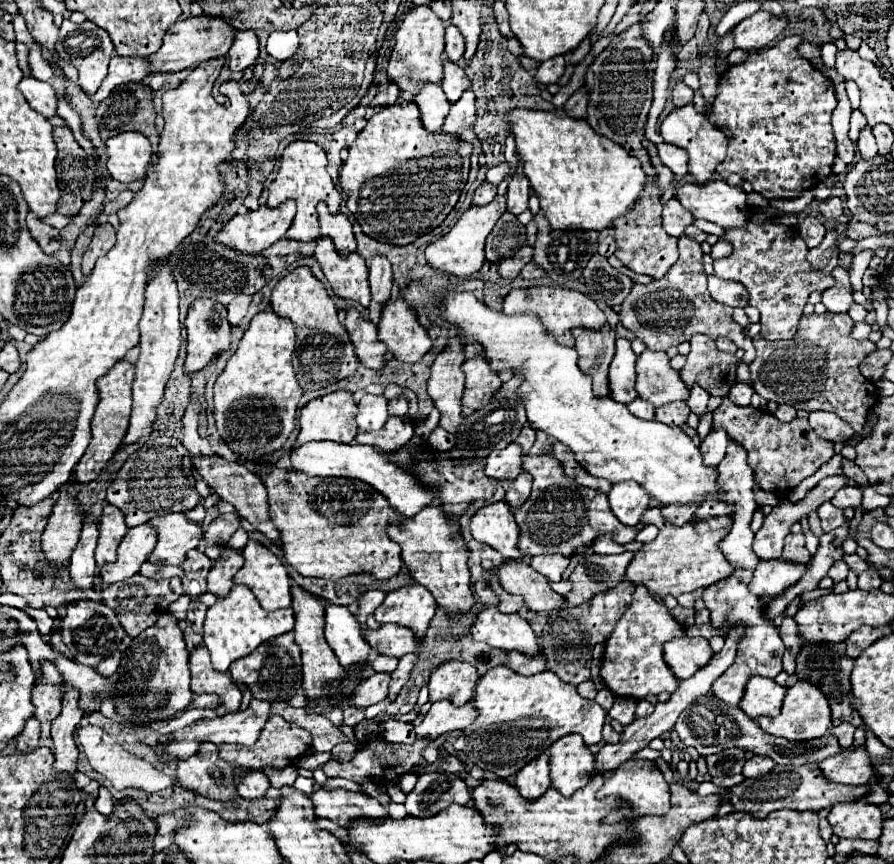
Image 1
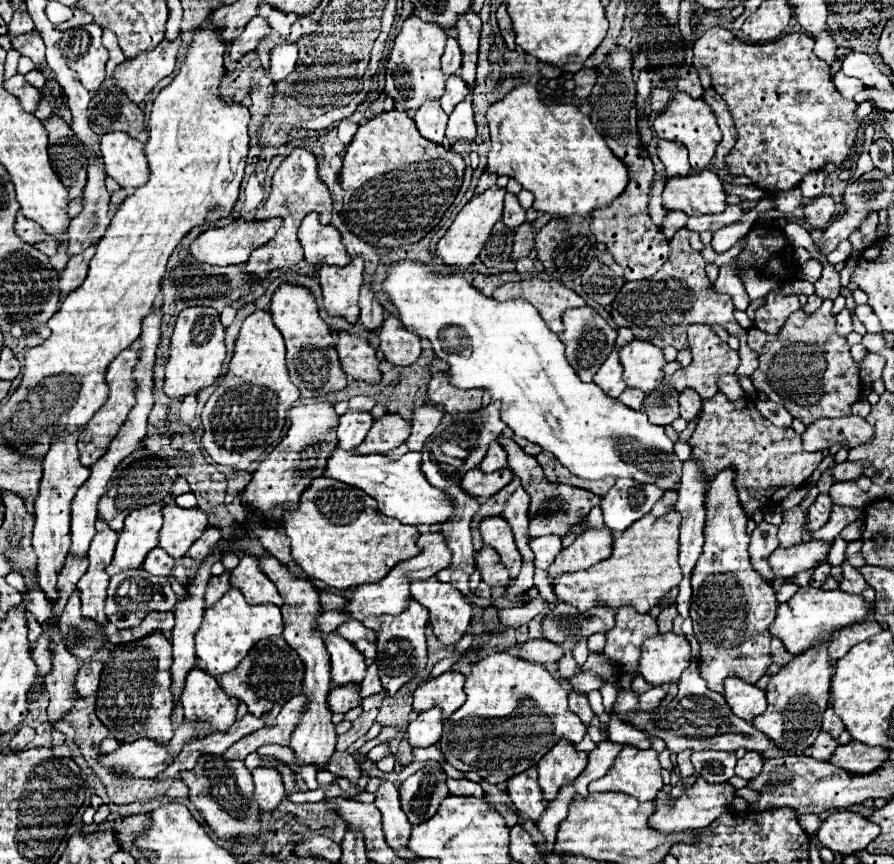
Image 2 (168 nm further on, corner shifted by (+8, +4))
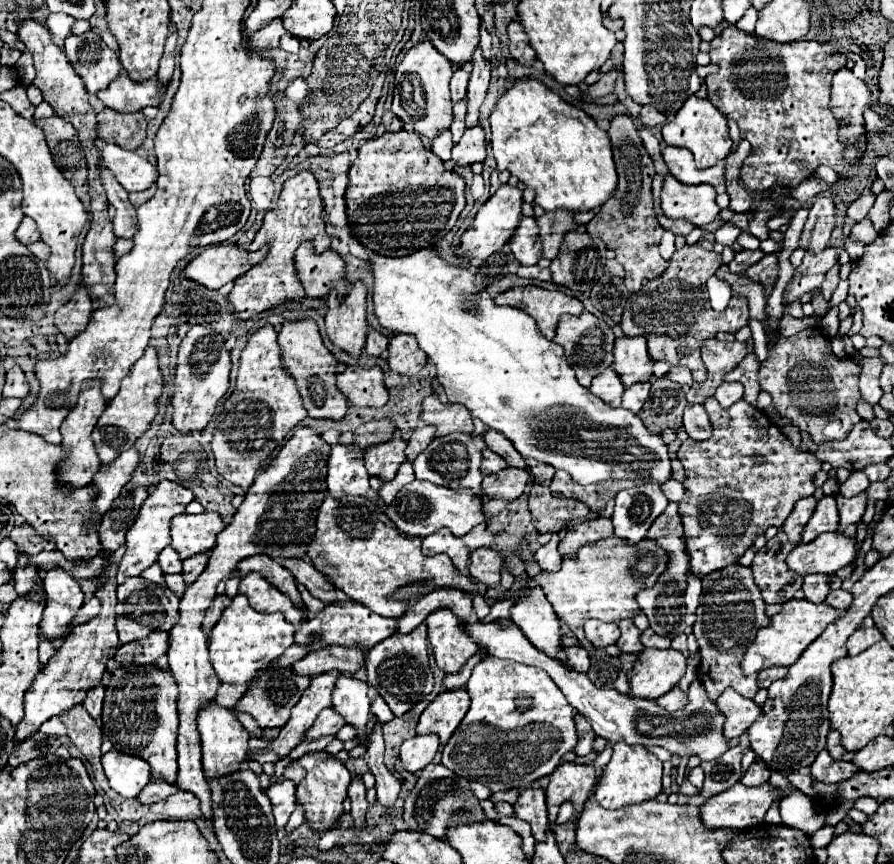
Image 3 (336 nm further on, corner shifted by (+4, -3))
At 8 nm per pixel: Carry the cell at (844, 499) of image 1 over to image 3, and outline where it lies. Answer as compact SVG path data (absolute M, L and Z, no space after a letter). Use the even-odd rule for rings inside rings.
M854 471L844 483L840 483L840 495L842 495L842 497L856 497L856 495L860 495L868 485L870 485L870 481L866 479L866 475Z

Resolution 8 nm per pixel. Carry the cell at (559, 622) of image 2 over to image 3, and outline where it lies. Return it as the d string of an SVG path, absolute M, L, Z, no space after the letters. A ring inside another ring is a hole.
M598 619L586 621L584 631L586 631L586 639L598 649L616 643L618 637L620 637L620 629L618 629L616 623L604 623L604 621L598 621Z

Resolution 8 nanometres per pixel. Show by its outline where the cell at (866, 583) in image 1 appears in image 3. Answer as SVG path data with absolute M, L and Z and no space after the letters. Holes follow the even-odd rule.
M836 589L836 591L830 591L828 593L826 601L828 601L828 605L834 605L836 609L846 611L852 605L852 593L850 591L844 591L844 589Z

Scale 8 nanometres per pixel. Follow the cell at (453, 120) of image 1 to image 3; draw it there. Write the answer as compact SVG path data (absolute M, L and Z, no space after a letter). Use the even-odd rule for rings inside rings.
M480 125L468 127L462 139L452 147L452 161L456 165L472 165L476 161L484 161L486 157L486 141Z

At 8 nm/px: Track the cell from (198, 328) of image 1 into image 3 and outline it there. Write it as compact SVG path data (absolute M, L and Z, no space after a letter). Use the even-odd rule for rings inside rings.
M208 323L192 325L184 335L176 359L176 377L174 377L174 395L172 395L172 423L178 431L202 431L212 415L216 413L218 401L228 391L230 375L230 353L224 347L224 337L216 333Z

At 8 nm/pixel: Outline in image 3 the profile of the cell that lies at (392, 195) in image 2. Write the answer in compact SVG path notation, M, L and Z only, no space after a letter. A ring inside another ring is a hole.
M406 129L366 139L348 175L350 185L344 195L348 227L364 247L386 257L434 247L454 227L466 205L464 177L446 171L444 161L422 145L418 133Z

